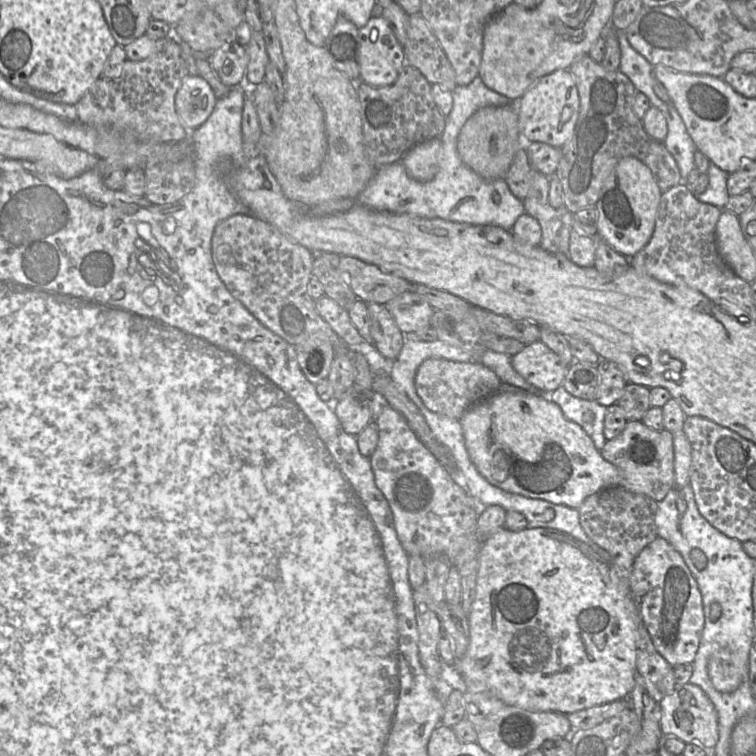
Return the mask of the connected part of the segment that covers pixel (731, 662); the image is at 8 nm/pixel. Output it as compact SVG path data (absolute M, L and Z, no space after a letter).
M720 648L709 658L708 674L717 691L731 693L744 680L749 680L749 664L730 649Z

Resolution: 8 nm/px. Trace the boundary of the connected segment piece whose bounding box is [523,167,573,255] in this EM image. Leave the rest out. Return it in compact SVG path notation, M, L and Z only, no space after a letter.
M532 167L532 182L523 200L525 213L535 218L542 230L540 247L547 252L568 255L573 214L565 207L553 208L549 203L549 176Z

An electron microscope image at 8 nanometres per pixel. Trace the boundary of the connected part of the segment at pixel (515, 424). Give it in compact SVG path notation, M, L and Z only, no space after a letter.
M499 390L470 406L459 422L470 460L490 484L504 491L578 509L588 496L621 484L617 467L606 461L585 430L566 419L559 405L543 393Z

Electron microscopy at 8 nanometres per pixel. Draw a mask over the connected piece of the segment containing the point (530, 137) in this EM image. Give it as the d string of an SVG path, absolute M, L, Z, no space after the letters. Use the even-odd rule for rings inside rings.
M559 69L541 77L517 101L521 146L524 143L542 142L560 149L573 135L579 115L579 106L578 89L568 69ZM565 106L572 109L569 120L561 120Z

